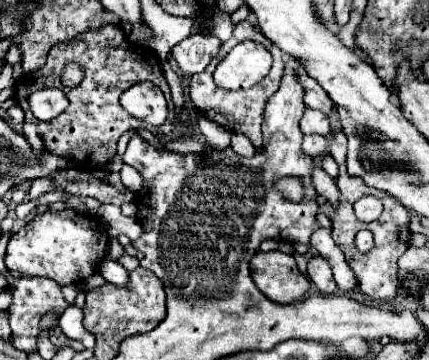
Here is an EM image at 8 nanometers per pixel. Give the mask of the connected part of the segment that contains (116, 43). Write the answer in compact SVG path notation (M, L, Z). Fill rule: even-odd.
M103 25L103 27L99 27L99 31L85 31L69 43L55 45L49 51L49 57L47 57L47 63L43 69L27 73L17 81L17 103L25 111L25 121L35 123L39 127L39 133L45 139L45 147L49 151L53 151L55 155L69 157L81 169L93 171L93 169L103 169L111 161L111 157L117 153L119 137L133 127L133 119L121 107L119 97L125 89L129 89L133 83L139 83L139 81L153 81L165 93L165 99L169 101L169 117L167 117L167 123L165 122L163 125L165 134L162 131L160 134L167 135L173 129L171 121L175 117L173 115L175 105L171 101L169 85L163 77L157 55L151 49L141 49L137 43L127 41L123 37L123 31L119 25ZM69 61L77 61L85 69L85 79L75 89L69 89L61 83L61 71L63 71L65 63L69 63ZM47 87L61 89L69 99L69 107L57 119L43 123L33 117L27 99L33 91L47 89Z

